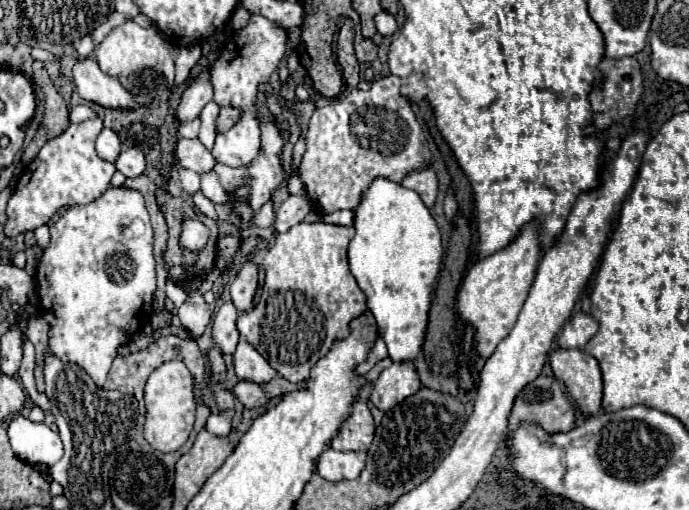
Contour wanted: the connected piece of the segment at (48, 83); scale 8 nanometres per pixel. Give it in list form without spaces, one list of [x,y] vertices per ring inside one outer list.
[[[34,62],[34,76],[32,76],[34,84],[38,84],[44,92],[44,118],[42,118],[42,124],[38,126],[36,130],[36,136],[34,140],[24,148],[22,152],[22,162],[28,164],[36,158],[36,154],[40,152],[40,148],[44,146],[46,140],[62,134],[66,130],[66,126],[70,124],[68,122],[68,108],[66,108],[66,102],[62,100],[62,96],[58,94],[58,90],[54,88],[48,72],[46,72],[46,66],[44,62]]]

